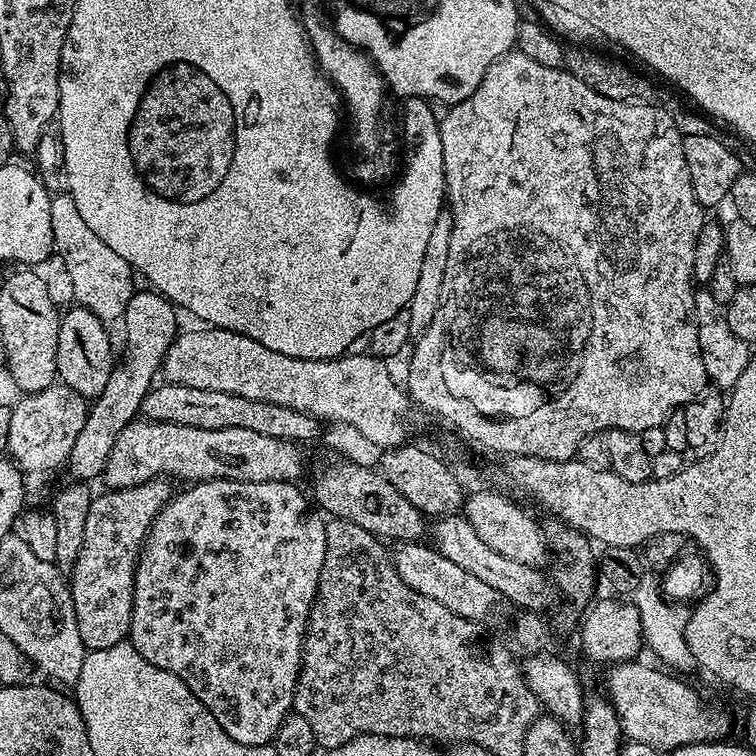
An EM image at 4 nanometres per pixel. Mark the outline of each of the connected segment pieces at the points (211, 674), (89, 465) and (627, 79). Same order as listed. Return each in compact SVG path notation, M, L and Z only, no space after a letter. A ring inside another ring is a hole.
M201 480L193 483L185 492L177 491L152 520L148 537L140 549L134 574L134 610L128 631L128 640L154 666L174 674L214 714L218 726L242 742L242 746L271 745L278 734L278 726L293 711L296 703L296 687L300 677L300 664L304 661L304 636L308 632L308 619L312 603L316 600L318 582L322 574L322 562L326 558L325 517L296 489L295 483L282 482L238 482L237 480Z
M155 290L148 292L133 291L130 302L122 317L124 324L124 357L119 357L113 367L110 379L106 381L102 394L91 401L86 418L86 426L82 426L74 450L70 450L66 471L76 482L92 482L92 479L103 473L106 462L110 458L110 450L114 450L114 442L118 434L127 424L141 415L140 407L146 394L154 386L161 371L164 355L170 350L178 335L176 328L177 309L172 301Z
M569 47L566 52L566 68L567 71L573 72L582 82L586 82L586 86L590 86L590 90L594 90L606 98L656 105L656 107L671 116L674 126L683 137L693 136L694 134L710 136L710 130L718 130L717 125L707 115L693 110L679 95L673 94L667 87L664 87L665 89L656 89L646 77L639 76L636 72L631 72L626 65L619 64L618 61L611 60L610 57L603 56L600 52L591 52L588 48Z

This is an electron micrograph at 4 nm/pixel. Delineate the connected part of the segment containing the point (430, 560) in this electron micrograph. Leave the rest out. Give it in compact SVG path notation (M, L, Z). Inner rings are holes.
M400 542L391 553L392 565L398 570L398 576L410 590L418 590L418 594L426 594L426 598L434 598L441 606L446 606L454 614L467 620L484 622L484 619L502 604L502 597L491 586L486 586L482 578L462 570L450 558L446 558L428 542Z

